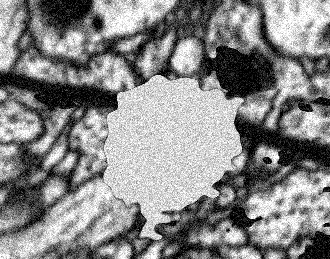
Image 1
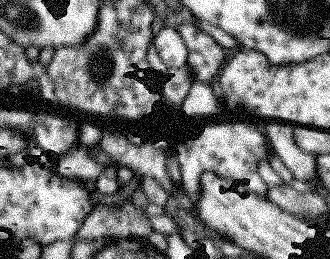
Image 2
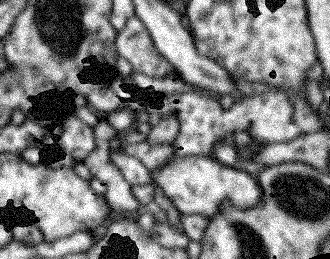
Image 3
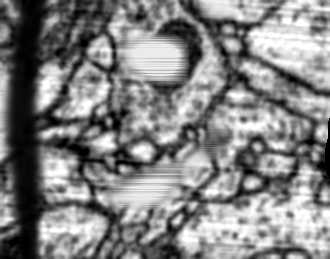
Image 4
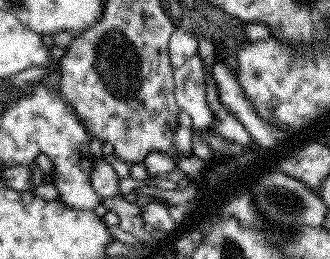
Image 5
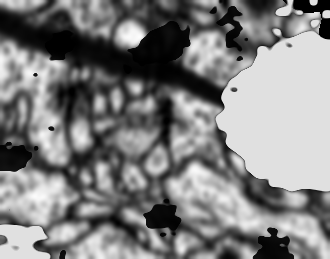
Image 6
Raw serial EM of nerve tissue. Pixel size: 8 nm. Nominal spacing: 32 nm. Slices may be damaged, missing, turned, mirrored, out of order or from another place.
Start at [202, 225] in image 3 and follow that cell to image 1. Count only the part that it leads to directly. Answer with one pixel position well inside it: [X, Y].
[121, 252]

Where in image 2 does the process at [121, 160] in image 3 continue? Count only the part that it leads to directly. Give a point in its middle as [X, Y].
[157, 194]

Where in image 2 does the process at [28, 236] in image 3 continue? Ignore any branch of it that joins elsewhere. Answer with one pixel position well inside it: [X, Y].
[29, 251]

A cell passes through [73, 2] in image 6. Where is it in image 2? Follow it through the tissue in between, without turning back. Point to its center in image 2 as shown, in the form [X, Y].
[110, 88]

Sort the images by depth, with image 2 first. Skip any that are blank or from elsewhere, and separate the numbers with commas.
2, 1, 6, 5, 4, 3

